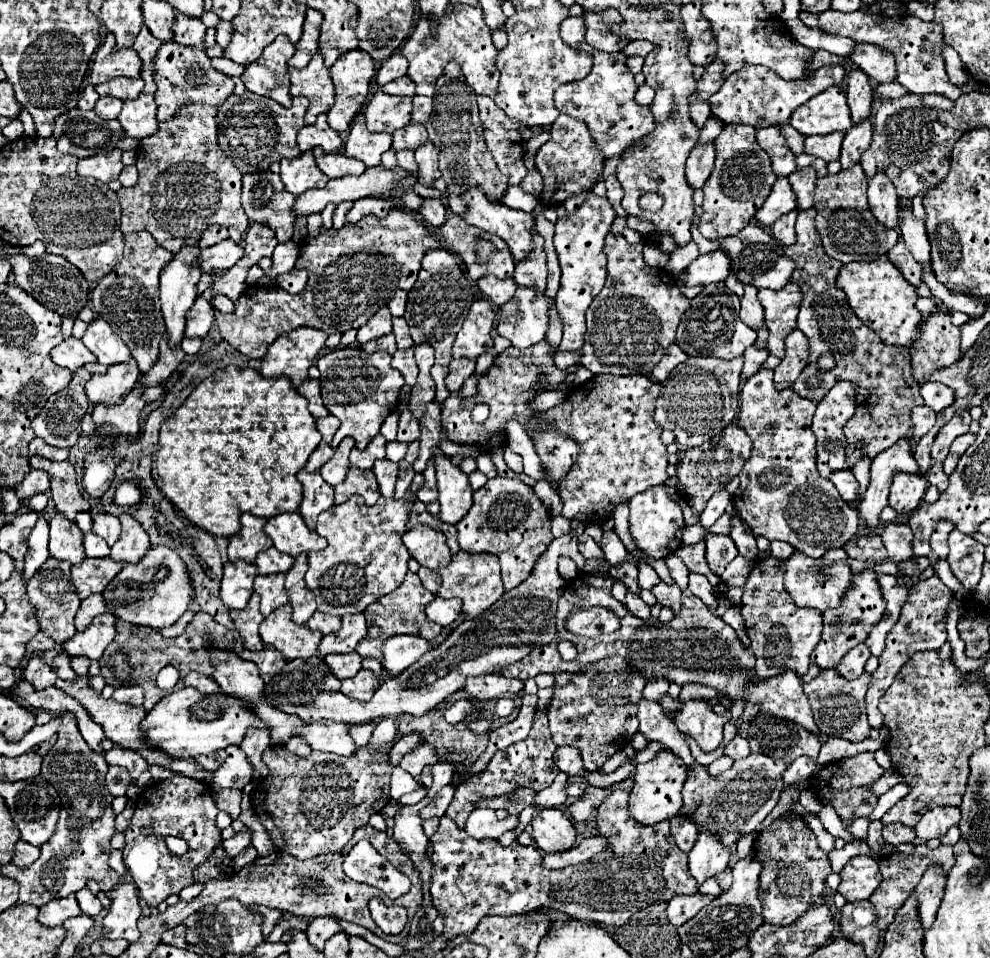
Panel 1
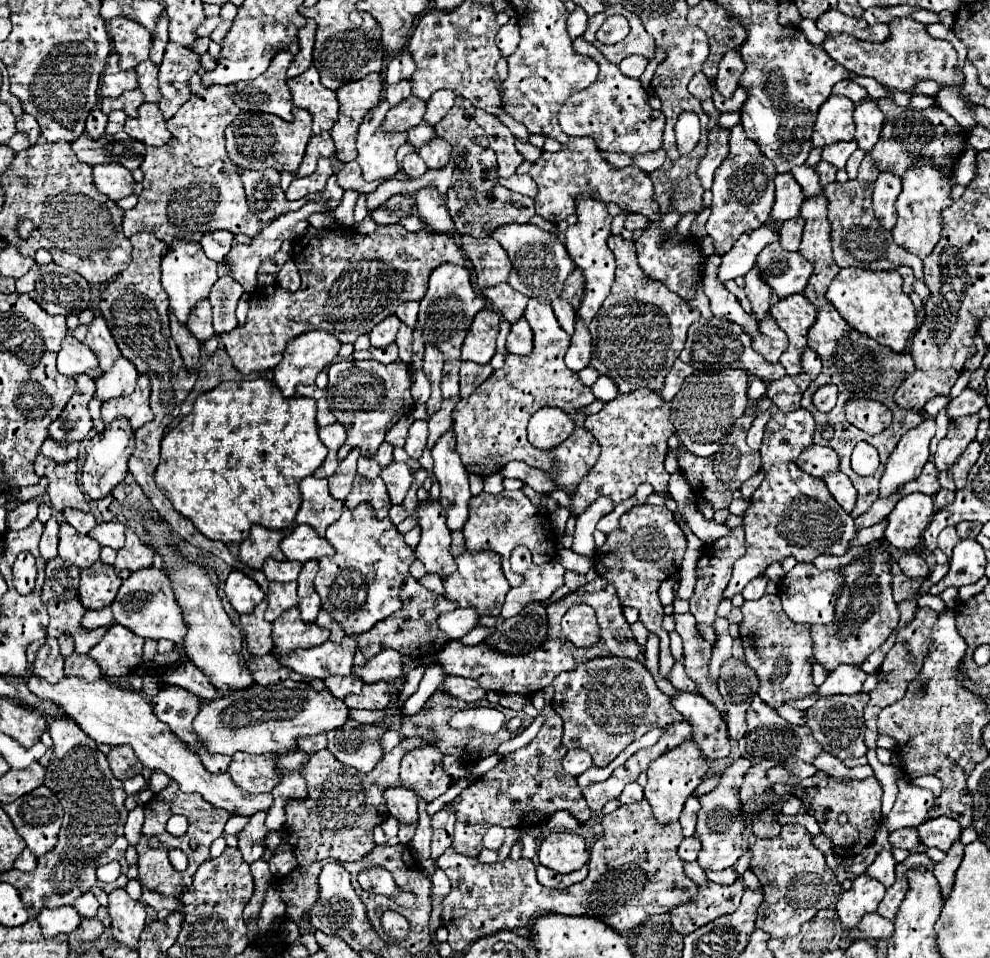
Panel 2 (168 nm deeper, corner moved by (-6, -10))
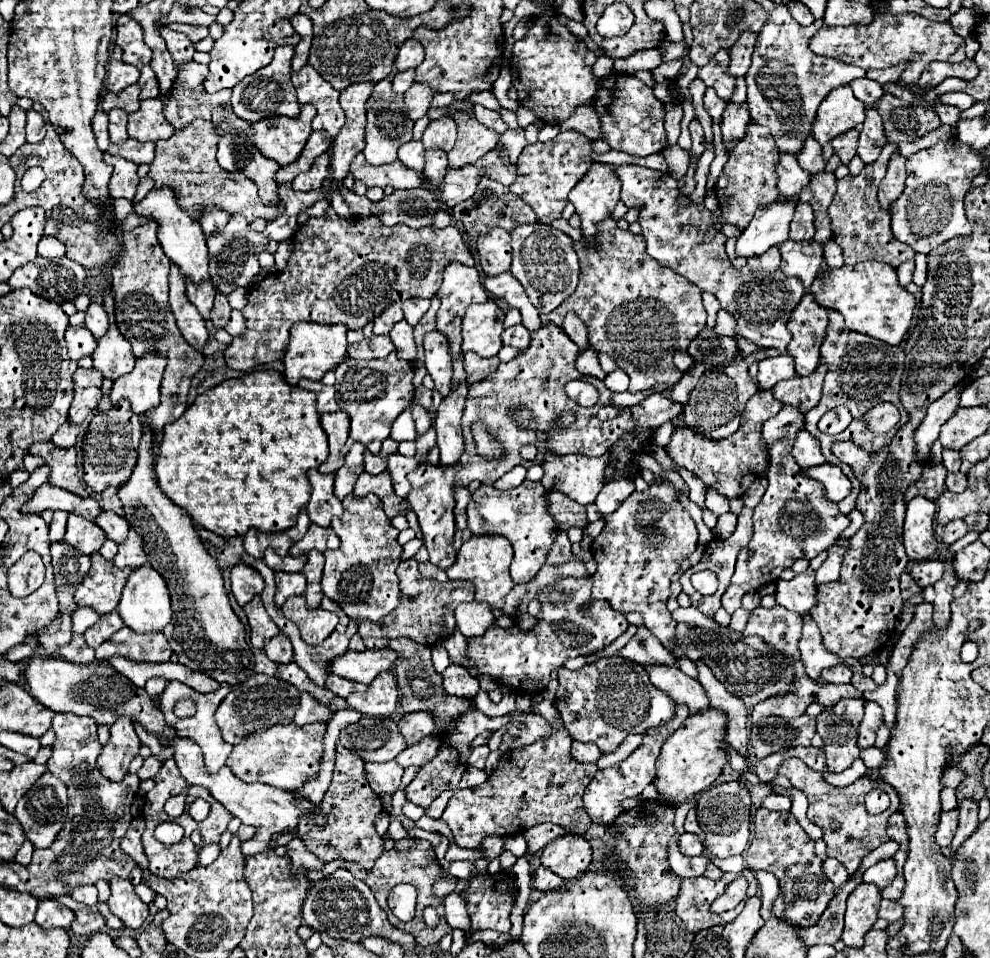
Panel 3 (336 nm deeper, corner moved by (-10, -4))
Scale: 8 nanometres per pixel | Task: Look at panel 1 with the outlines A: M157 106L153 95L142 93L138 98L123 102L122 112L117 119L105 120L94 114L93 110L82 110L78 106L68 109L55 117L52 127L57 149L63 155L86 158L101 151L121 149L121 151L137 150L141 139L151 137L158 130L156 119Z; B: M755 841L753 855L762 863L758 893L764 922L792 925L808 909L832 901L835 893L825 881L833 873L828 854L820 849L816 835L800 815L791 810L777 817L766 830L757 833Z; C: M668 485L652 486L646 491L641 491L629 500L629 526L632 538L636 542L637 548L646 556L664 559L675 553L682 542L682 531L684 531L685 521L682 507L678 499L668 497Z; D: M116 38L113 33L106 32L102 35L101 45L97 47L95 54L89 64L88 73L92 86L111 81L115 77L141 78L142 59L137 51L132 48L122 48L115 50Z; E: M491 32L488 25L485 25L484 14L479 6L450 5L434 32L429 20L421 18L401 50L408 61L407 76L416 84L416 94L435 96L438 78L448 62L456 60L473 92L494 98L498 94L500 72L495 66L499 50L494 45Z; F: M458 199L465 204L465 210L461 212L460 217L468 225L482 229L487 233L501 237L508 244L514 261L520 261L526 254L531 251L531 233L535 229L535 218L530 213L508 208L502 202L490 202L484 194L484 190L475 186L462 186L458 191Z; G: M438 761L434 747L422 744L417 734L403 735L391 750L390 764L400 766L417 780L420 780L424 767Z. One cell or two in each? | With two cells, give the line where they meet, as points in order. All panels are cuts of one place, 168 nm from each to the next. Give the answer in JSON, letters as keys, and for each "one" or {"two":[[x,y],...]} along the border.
{"A":{"two":[[117,119],[121,129],[128,136],[135,137],[139,141]]},"B":"one","C":"one","D":"one","E":"one","F":"one","G":{"two":[[421,744],[419,743],[406,752],[399,760],[399,765]]}}

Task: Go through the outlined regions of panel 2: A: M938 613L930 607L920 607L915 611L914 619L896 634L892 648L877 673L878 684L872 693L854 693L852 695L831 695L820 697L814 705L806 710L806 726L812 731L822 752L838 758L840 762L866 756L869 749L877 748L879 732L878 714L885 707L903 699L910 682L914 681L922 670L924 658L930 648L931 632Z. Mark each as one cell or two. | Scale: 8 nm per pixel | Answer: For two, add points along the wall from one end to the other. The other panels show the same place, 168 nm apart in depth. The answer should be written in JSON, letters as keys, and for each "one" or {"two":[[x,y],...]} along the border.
{"A":{"two":[[869,694],[862,714],[865,724],[863,743],[868,749]]}}

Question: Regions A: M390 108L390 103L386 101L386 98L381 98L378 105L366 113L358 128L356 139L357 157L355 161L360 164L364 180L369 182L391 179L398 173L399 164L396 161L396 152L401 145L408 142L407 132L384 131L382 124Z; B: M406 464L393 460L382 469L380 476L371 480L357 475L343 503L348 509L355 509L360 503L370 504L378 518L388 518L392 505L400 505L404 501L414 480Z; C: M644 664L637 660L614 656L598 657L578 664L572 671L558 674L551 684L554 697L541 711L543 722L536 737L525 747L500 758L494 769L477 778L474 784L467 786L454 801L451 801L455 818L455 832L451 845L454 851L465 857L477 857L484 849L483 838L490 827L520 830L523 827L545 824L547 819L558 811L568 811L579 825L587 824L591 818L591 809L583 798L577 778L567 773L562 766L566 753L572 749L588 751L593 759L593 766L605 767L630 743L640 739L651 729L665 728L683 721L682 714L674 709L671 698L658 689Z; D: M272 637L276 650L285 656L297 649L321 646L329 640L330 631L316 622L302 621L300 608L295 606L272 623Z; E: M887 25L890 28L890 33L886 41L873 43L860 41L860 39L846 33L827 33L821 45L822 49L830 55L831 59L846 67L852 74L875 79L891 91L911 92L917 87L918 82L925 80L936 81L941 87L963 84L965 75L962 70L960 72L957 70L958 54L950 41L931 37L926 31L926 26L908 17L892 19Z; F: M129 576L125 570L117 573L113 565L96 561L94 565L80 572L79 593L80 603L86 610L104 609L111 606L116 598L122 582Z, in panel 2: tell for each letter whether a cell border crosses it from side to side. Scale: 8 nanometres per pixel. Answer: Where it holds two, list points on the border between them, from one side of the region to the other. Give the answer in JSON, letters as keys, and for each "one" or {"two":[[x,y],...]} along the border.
{"A":"one","B":{"two":[[380,476],[387,490],[392,504]]},"C":{"two":[[549,703],[562,721],[561,739],[562,743],[569,749]]},"D":"one","E":"one","F":"one"}

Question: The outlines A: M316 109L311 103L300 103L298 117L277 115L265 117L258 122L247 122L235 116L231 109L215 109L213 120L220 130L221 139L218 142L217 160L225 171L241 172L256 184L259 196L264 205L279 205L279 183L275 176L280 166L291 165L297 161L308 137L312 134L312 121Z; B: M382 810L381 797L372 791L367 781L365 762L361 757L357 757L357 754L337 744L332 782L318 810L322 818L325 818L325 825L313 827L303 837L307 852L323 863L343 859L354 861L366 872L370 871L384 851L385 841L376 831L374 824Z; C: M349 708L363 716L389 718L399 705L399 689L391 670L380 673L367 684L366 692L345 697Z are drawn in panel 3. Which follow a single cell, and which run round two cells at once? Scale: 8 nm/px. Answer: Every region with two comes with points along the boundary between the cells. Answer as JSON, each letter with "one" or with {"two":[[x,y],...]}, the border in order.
{"A":{"two":[[251,122],[250,128],[253,143],[265,156],[281,165]]},"B":"one","C":"one"}

